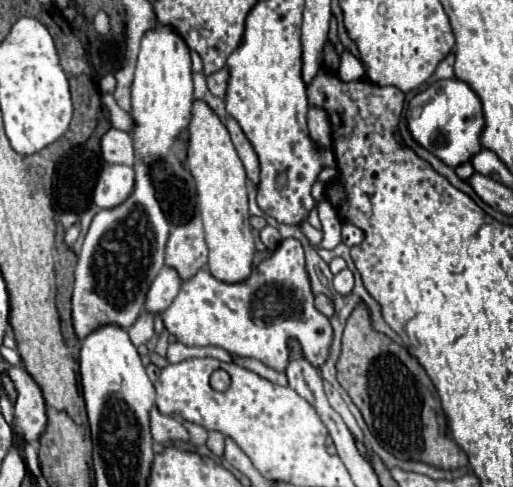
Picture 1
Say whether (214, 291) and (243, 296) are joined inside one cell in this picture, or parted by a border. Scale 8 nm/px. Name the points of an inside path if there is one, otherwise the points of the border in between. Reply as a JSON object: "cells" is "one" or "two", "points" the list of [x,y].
{"cells":"one","points":[[229,290]]}

